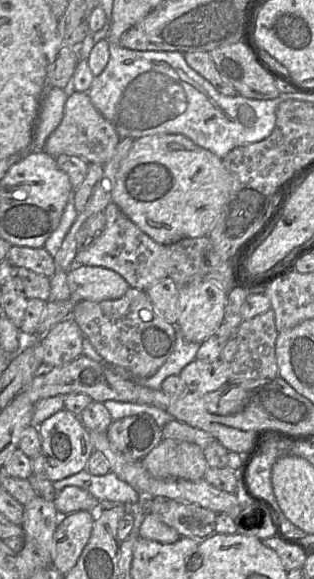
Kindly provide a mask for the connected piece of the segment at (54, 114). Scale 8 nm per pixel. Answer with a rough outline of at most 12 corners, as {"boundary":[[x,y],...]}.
{"boundary":[[50,87],[34,133],[34,151],[44,151],[59,126],[70,92]]}

